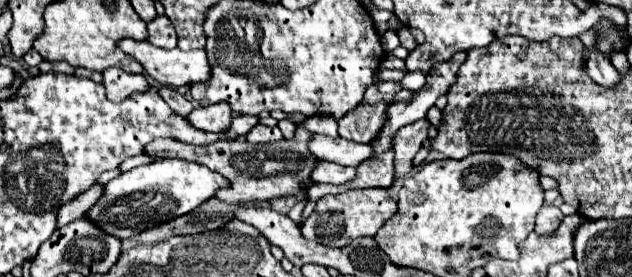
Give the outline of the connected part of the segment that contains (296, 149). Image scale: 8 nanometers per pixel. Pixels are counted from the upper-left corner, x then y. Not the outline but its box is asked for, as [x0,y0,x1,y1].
[144,129,316,203]

